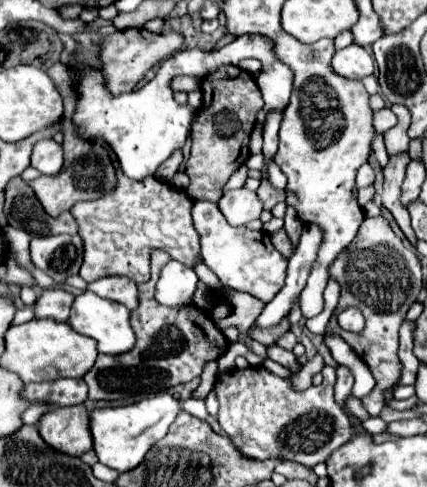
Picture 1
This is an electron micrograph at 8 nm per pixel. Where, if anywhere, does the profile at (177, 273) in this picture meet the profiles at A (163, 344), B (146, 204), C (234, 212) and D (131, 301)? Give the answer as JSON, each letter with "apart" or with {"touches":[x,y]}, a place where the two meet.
{"A":{"touches":[167,305]},"B":{"touches":[181,262]},"C":"apart","D":"apart"}

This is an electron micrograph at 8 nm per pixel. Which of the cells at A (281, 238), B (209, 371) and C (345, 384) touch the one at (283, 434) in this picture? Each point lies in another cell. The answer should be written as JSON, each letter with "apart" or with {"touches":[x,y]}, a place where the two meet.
{"A":"apart","B":{"touches":[213,384]},"C":{"touches":[333,390]}}

